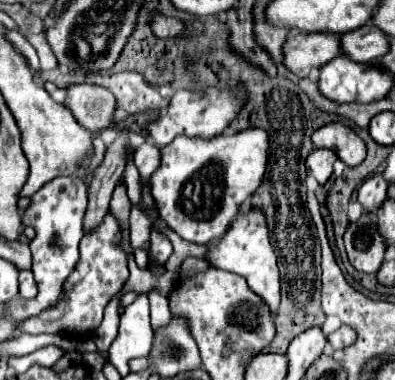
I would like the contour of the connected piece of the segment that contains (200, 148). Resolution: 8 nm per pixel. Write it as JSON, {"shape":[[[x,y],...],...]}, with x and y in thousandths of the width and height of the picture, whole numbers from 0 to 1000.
{"shape":[[[663,339],[552,355],[532,371],[446,361],[405,392],[405,439],[380,487],[405,571],[471,634],[522,645],[567,618],[613,534],[658,492],[678,418],[678,355]]]}

